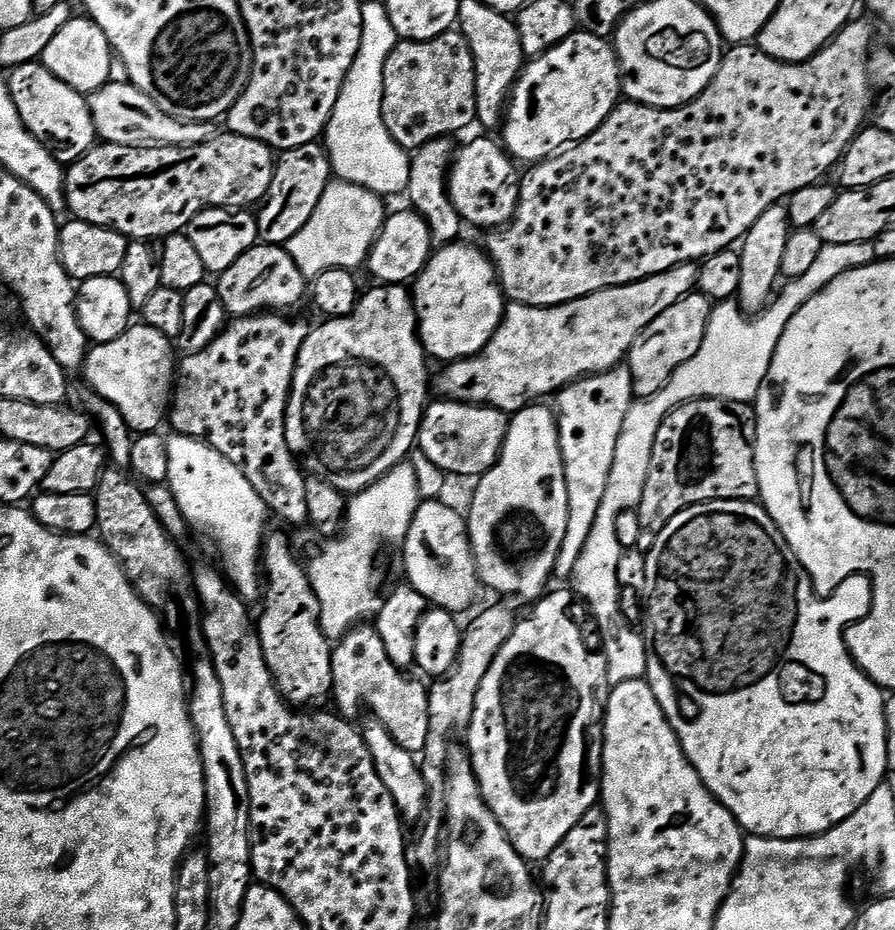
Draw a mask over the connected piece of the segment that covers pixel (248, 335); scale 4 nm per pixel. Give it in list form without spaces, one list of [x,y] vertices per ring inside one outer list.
[[[284,314],[237,316],[225,323],[224,329],[202,350],[179,361],[174,385],[174,399],[170,405],[171,431],[209,444],[222,458],[234,462],[238,470],[258,490],[258,498],[266,502],[269,513],[288,524],[309,523],[306,506],[306,473],[293,456],[286,442],[286,406],[292,389],[292,375],[298,354],[306,342],[309,325],[300,320],[287,320]]]

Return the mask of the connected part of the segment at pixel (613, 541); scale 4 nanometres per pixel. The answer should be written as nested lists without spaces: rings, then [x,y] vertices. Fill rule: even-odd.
[[[872,243],[825,244],[822,254],[818,254],[818,259],[810,266],[810,271],[802,274],[802,278],[787,281],[763,312],[749,315],[739,303],[717,303],[706,326],[706,338],[702,338],[702,346],[698,346],[698,354],[694,354],[690,362],[682,362],[658,394],[650,394],[650,398],[645,400],[633,399],[630,410],[626,410],[626,422],[622,422],[622,434],[618,434],[618,450],[614,450],[614,466],[610,466],[610,480],[606,482],[597,517],[570,579],[571,591],[588,603],[600,627],[609,685],[643,680],[648,675],[648,647],[644,637],[637,629],[635,632],[620,613],[622,589],[618,582],[618,558],[622,549],[618,542],[618,518],[623,512],[639,508],[642,502],[642,490],[646,490],[646,474],[650,474],[650,454],[654,450],[654,438],[658,438],[658,426],[666,422],[673,410],[695,400],[729,400],[743,404],[755,401],[790,318],[794,318],[794,314],[798,314],[798,310],[802,310],[814,294],[830,286],[834,278],[875,260]]]

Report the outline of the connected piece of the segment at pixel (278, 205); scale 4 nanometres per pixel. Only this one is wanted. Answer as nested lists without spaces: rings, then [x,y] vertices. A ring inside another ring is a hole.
[[[323,143],[298,146],[294,150],[279,153],[272,169],[270,190],[264,195],[255,213],[258,237],[265,244],[287,246],[290,238],[298,234],[310,222],[326,186],[334,179],[331,159]],[[260,211],[260,212],[259,212]]]

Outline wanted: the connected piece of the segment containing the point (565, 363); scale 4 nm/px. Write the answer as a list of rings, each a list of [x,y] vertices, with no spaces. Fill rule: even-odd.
[[[695,263],[679,264],[662,274],[654,274],[650,278],[642,278],[626,286],[598,290],[586,298],[578,298],[557,308],[535,308],[509,303],[505,307],[504,319],[500,321],[498,330],[494,330],[490,342],[486,342],[486,346],[477,356],[467,356],[445,363],[441,367],[444,369],[437,376],[435,373],[435,395],[458,403],[497,408],[498,411],[511,414],[522,410],[528,404],[548,398],[544,396],[551,397],[559,393],[561,388],[573,384],[582,376],[597,376],[612,368],[621,367],[642,330],[646,330],[646,326],[650,326],[650,322],[658,318],[658,314],[670,310],[674,302],[697,291],[699,273],[699,267]]]

